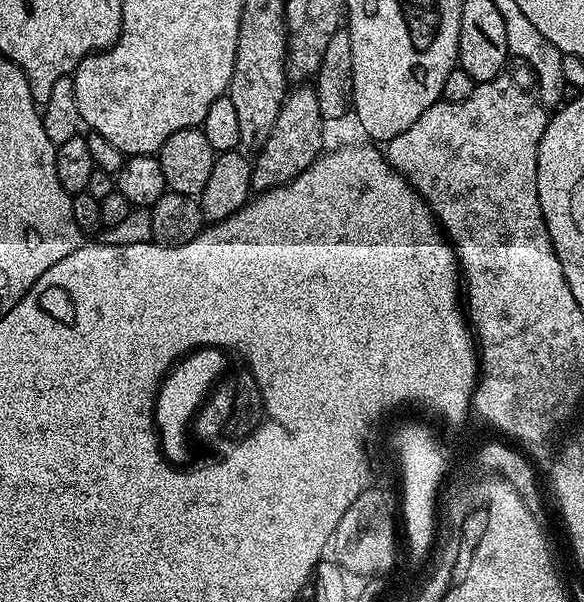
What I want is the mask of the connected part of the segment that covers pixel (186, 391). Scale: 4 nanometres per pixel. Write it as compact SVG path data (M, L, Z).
M201 347L198 353L179 360L172 370L164 376L158 393L158 413L160 427L164 427L164 443L168 443L168 455L172 455L172 459L188 459L188 447L191 443L184 443L184 427L192 427L192 421L196 417L196 412L203 405L205 397L212 392L212 387L224 374L226 370L224 355L225 352L219 347Z

